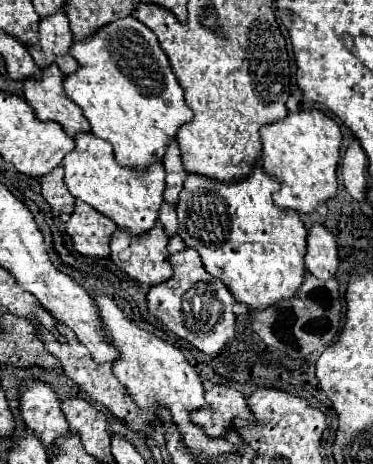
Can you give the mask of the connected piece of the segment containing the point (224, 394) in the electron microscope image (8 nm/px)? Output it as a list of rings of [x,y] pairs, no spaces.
[[[211,382],[205,384],[205,400],[207,404],[201,410],[193,410],[191,418],[213,438],[221,438],[225,428],[229,428],[235,418],[253,420],[245,396],[231,386]]]

